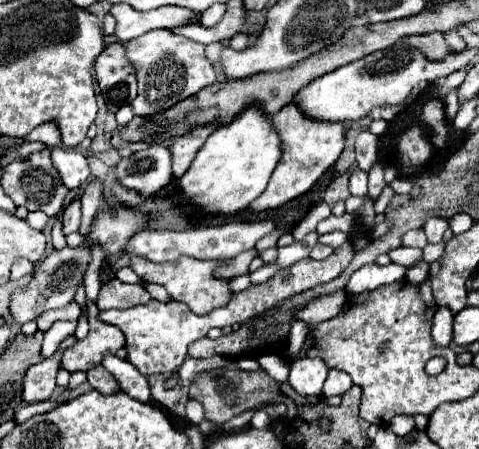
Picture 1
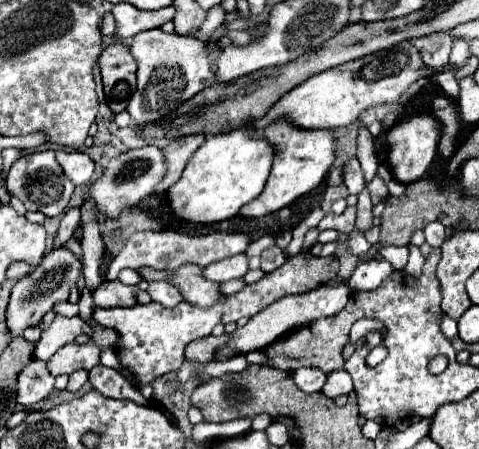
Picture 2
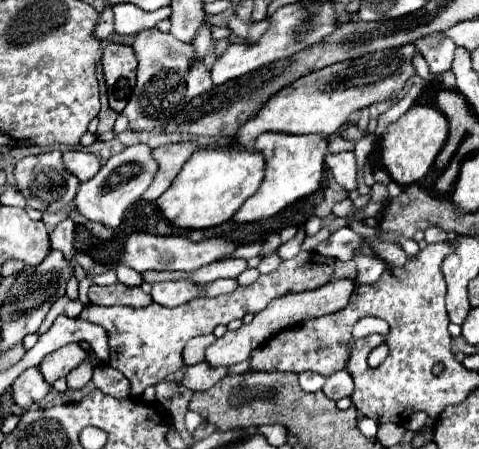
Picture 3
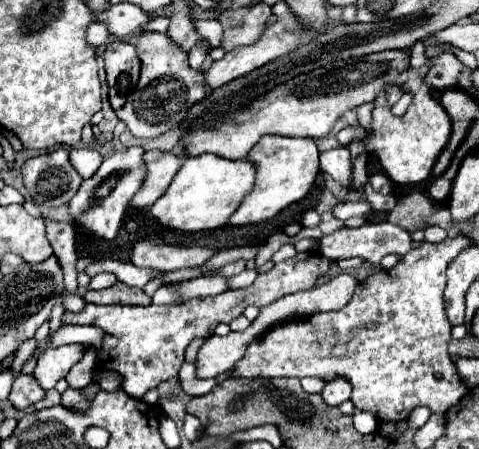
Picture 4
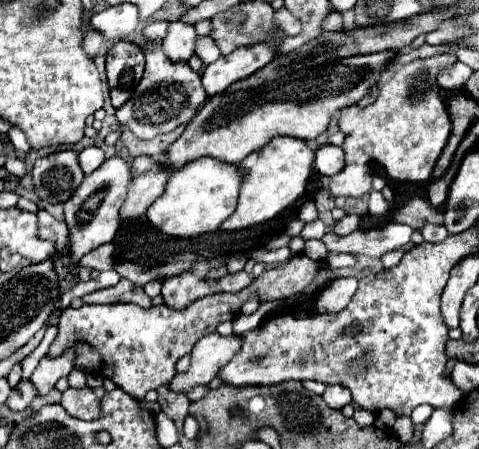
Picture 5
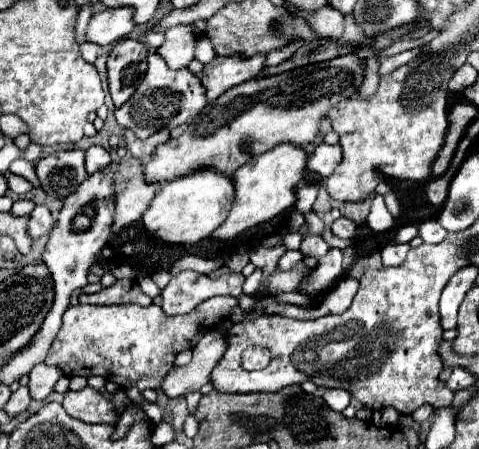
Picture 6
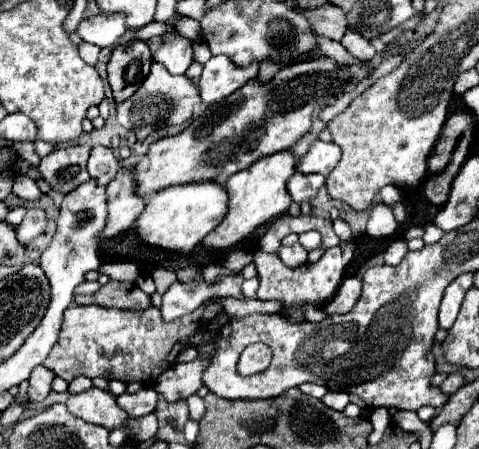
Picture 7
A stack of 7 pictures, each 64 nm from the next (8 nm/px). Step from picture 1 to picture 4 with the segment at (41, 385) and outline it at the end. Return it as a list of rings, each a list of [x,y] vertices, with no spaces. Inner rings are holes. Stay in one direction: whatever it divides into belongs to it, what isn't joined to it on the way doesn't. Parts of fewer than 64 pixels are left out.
[[[20,374],[14,380],[12,392],[8,396],[8,400],[16,406],[16,408],[28,408],[32,404],[36,404],[38,400],[44,398],[44,388],[40,386],[40,382],[36,382],[34,374]]]

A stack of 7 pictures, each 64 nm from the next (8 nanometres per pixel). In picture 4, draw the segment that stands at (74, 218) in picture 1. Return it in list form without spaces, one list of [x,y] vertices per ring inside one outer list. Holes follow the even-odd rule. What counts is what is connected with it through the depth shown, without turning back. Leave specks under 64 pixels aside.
[[[46,220],[46,238],[54,248],[54,254],[60,260],[60,266],[64,268],[64,280],[68,294],[76,294],[76,234],[74,226],[70,222],[56,222]]]

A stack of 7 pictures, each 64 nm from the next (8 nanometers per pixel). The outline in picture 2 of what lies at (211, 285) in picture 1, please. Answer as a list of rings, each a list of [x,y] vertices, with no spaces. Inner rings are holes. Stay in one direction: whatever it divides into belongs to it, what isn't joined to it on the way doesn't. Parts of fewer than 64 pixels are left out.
[[[182,264],[176,270],[154,270],[154,268],[140,268],[138,274],[146,282],[168,282],[174,288],[180,290],[184,300],[188,304],[194,304],[198,308],[212,308],[220,300],[224,300],[224,294],[220,292],[220,286],[216,282],[210,282],[202,276],[204,268],[196,264]]]

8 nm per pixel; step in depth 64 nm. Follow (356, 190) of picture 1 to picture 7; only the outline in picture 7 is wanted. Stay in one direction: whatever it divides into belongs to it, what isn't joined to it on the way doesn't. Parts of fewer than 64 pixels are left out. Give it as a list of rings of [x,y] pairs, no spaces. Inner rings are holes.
[[[318,140],[308,150],[308,154],[298,160],[298,172],[328,176],[332,172],[332,168],[340,162],[340,156],[342,156],[340,146],[336,146],[332,142],[326,144],[326,142]]]

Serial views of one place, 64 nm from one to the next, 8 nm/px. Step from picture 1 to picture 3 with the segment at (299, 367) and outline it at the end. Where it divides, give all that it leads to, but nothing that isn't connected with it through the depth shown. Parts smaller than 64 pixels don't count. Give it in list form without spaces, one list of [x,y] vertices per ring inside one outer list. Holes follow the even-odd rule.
[[[300,372],[298,374],[298,382],[300,382],[300,388],[304,392],[318,392],[318,390],[322,390],[326,378],[316,374],[316,372]]]

